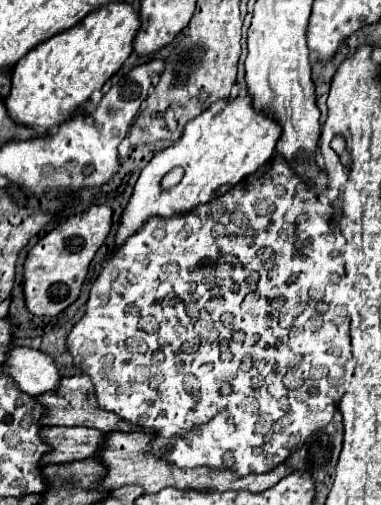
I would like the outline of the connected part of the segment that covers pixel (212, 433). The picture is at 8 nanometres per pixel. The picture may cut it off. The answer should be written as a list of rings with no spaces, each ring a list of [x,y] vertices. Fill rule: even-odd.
[[[273,155],[271,161],[265,163],[259,171],[245,177],[225,195],[199,205],[195,211],[171,219],[149,219],[109,261],[105,261],[99,277],[91,285],[85,315],[67,335],[67,349],[73,357],[73,365],[83,369],[93,383],[89,399],[95,399],[101,409],[115,411],[121,419],[137,427],[155,429],[153,441],[149,445],[155,457],[163,457],[171,465],[185,469],[231,469],[239,477],[245,477],[249,473],[267,473],[281,465],[287,457],[291,457],[293,451],[301,449],[309,435],[317,433],[321,427],[327,427],[333,421],[333,415],[347,391],[347,385],[351,383],[355,369],[351,355],[349,317],[353,283],[343,271],[345,237],[341,229],[331,223],[331,215],[335,213],[335,209],[329,209],[325,189],[325,171],[319,173],[317,181],[305,185],[283,161],[283,157]]]

